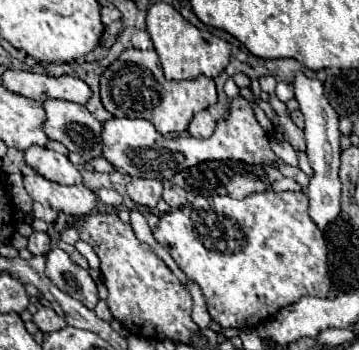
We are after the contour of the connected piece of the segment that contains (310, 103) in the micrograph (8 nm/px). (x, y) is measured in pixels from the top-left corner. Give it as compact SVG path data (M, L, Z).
M303 73L295 75L293 81L295 99L299 101L299 109L305 119L305 139L307 139L307 157L313 167L313 175L307 187L309 195L309 215L313 223L325 231L325 227L339 215L341 211L341 181L339 181L339 163L341 163L341 147L339 147L339 115L327 103L323 95L323 85L317 79L309 79Z

